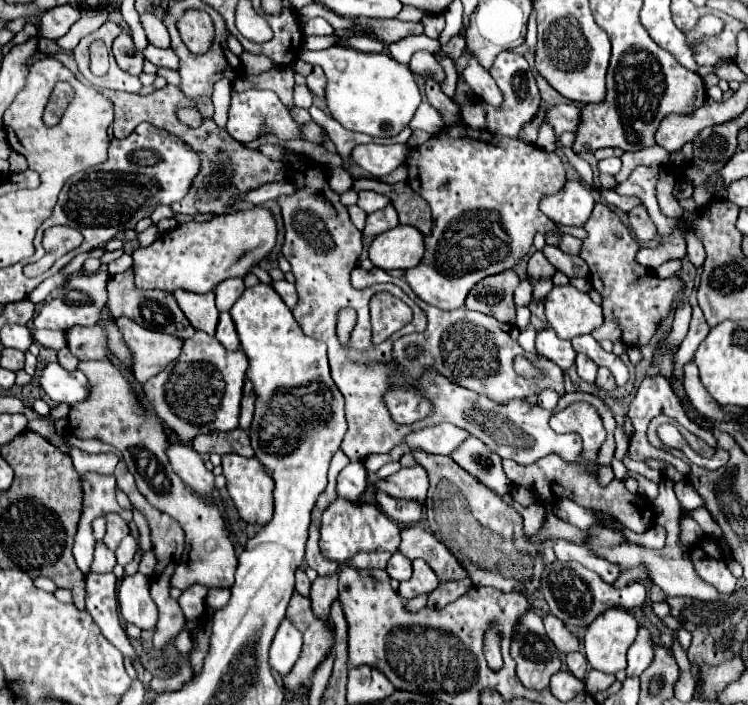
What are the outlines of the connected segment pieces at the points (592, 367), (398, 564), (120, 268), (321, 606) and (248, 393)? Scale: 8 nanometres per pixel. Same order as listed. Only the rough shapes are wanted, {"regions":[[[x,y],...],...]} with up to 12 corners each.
{"regions":[[[584,355],[576,357],[578,375],[594,383],[598,365]],[[394,553],[386,571],[392,579],[406,581],[412,575],[410,559]],[[123,253],[107,265],[107,271],[113,276],[132,266],[132,256]],[[318,577],[310,601],[318,619],[330,623],[330,605],[338,597],[336,577]],[[246,379],[240,427],[250,429],[254,417],[254,391]]]}

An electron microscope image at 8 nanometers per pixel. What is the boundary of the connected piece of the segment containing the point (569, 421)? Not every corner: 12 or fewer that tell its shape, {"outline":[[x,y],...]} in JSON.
{"outline":[[588,403],[568,405],[560,415],[562,433],[580,433],[581,456],[596,463],[606,431]]}

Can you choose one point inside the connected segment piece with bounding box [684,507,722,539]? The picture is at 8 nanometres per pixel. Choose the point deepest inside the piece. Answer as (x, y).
(702, 517)

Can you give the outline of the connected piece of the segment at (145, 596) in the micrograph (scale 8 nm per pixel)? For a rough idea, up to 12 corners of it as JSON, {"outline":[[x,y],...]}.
{"outline":[[124,577],[118,603],[126,623],[156,627],[158,609],[150,579]]}

